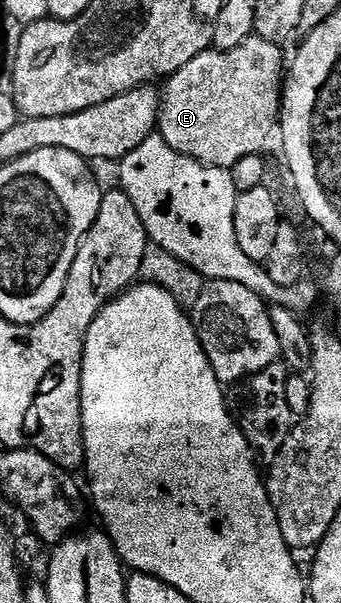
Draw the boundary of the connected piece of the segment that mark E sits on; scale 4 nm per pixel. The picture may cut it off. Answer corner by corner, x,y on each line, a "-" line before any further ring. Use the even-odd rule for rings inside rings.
257,35
249,37
240,47
232,47
232,51
206,49
192,63
180,67
165,82
166,93
161,94
158,110
157,132
180,155
188,155
202,165
215,165
217,169
234,168
244,155
262,153
266,140
275,136
276,126
282,112
282,90
284,88
283,50
277,45
268,43

